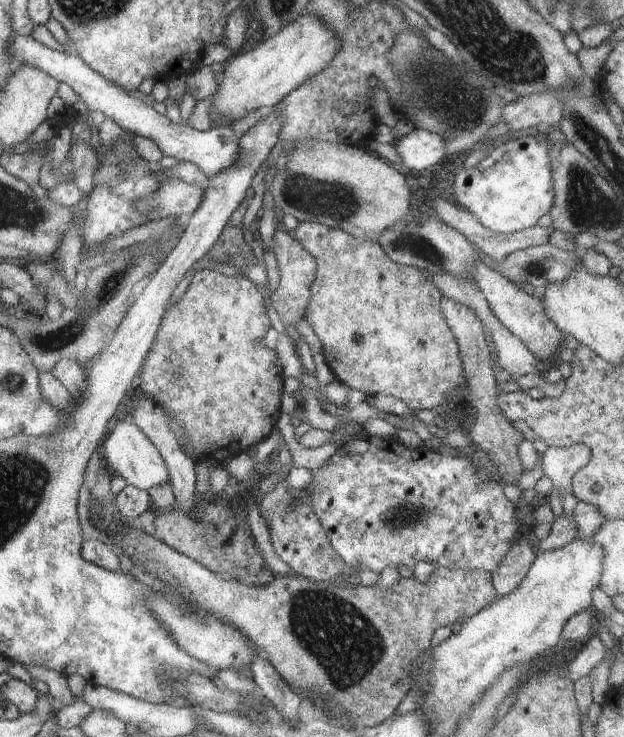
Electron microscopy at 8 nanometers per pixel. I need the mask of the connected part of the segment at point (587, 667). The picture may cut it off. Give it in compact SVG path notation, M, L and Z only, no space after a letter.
M592 634L587 641L580 644L580 654L566 667L566 674L572 682L587 676L604 658L606 646L598 635Z

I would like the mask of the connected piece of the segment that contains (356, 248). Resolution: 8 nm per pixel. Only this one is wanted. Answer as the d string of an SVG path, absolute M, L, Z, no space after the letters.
M311 221L299 222L294 230L296 241L308 252L317 265L311 296L304 320L322 342L322 350L335 379L366 396L390 395L409 408L424 410L446 402L458 388L465 391L459 345L440 310L442 294L424 278L419 268L392 262L384 250L372 240L358 240L354 236Z

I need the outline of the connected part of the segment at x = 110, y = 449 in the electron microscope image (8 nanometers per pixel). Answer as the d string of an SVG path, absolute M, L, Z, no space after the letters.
M118 421L112 428L112 434L103 441L102 455L105 457L106 467L114 474L126 480L128 485L146 491L150 488L160 488L162 484L170 483L170 472L158 448L133 424Z

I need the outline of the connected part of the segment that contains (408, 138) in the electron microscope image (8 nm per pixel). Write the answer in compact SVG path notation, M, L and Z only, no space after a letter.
M415 128L410 134L398 138L393 146L402 160L402 170L413 177L426 174L426 170L446 157L444 138L434 136L428 130Z

